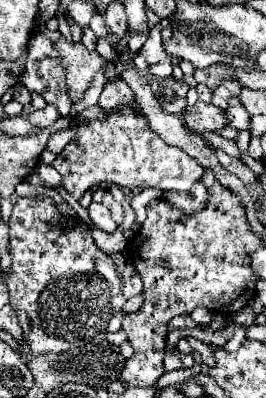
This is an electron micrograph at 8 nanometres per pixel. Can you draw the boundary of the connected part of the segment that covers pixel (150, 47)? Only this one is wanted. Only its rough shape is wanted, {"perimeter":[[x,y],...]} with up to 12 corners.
{"perimeter":[[163,19],[149,32],[141,54],[149,64],[159,64],[167,58],[161,31],[170,20]]}

